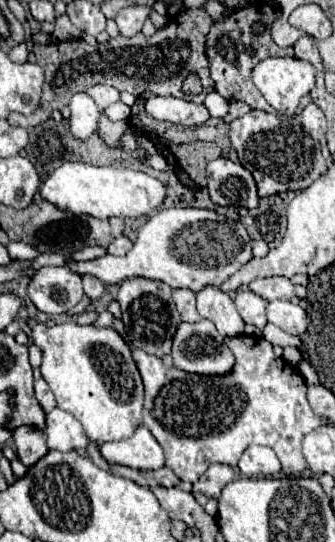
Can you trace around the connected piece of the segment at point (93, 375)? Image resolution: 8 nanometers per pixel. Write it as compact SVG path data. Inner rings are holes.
M31 320L29 326L35 344L43 352L41 374L55 394L57 406L79 418L89 440L107 442L133 436L135 428L141 424L143 382L131 346L121 334L113 328L99 328L95 324L81 326L77 322L49 328Z

